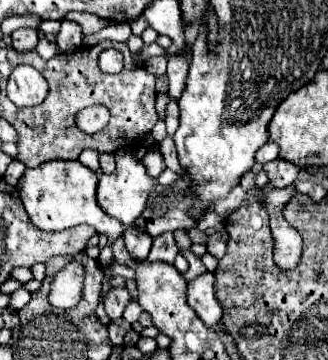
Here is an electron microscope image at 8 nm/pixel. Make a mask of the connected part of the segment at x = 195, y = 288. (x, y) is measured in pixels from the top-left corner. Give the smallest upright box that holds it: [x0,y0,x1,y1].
[188,271,224,327]

